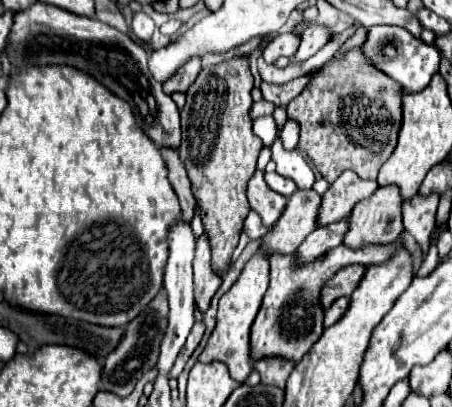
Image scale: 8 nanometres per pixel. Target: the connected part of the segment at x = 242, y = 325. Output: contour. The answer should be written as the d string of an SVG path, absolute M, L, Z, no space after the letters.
M256 252L254 258L246 264L242 274L238 276L238 280L232 284L232 288L220 298L216 328L214 328L204 352L198 358L204 364L224 362L228 366L230 376L240 384L244 384L244 380L254 370L254 360L250 356L250 326L258 314L260 304L262 304L264 292L268 288L268 280L270 280L270 264L264 256L260 256L260 252Z

